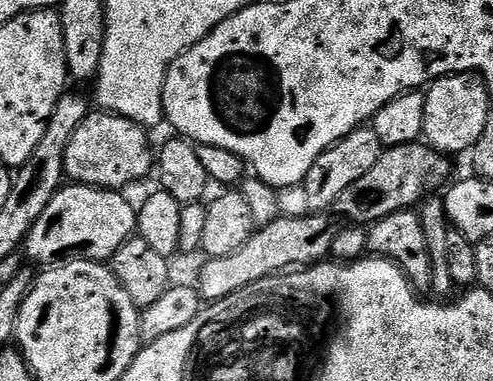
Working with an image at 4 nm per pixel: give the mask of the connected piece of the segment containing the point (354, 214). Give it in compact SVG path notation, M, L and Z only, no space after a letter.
M421 141L382 150L379 161L375 163L375 169L371 169L367 177L360 179L347 193L343 193L343 197L339 197L339 201L331 208L332 214L335 213L339 218L346 219L344 222L349 225L372 225L396 211L416 208L422 200L437 193L437 190L440 192L450 182L449 163L450 160L441 152L433 150L432 147Z

